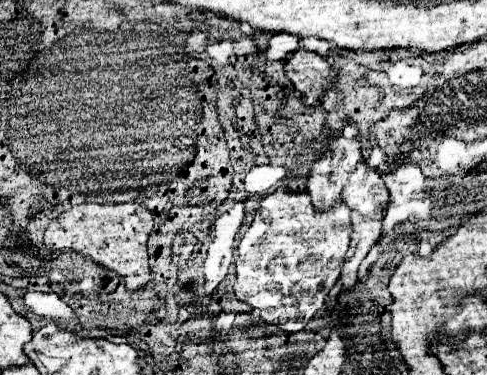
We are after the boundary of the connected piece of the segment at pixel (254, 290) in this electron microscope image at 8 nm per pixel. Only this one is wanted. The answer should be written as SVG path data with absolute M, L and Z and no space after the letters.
M277 189L275 193L261 199L253 223L245 231L237 249L237 281L235 281L235 297L245 301L253 309L261 311L261 319L265 323L273 323L283 331L301 331L315 311L325 305L325 297L339 279L343 257L349 247L351 235L351 217L349 207L339 203L329 213L317 215L309 193L289 193L285 189Z

